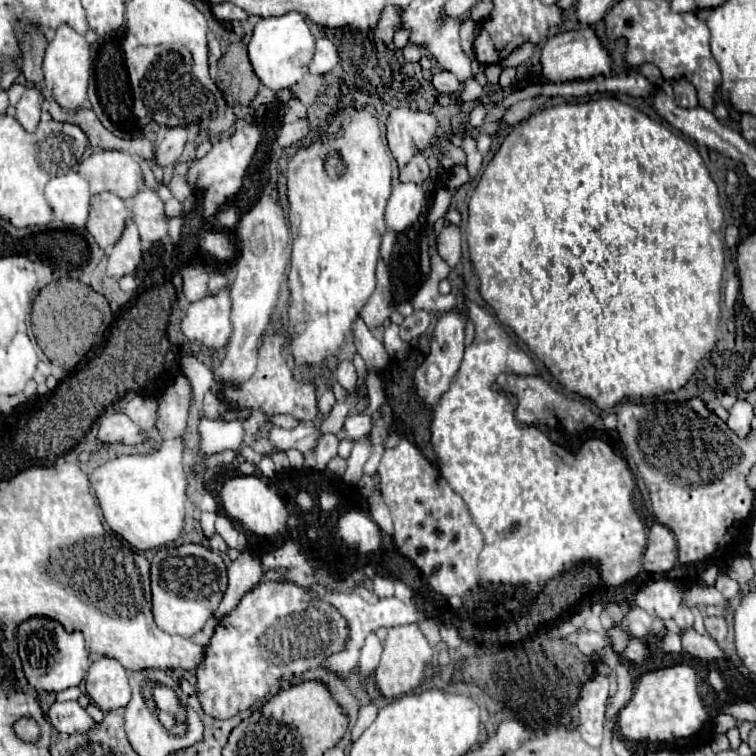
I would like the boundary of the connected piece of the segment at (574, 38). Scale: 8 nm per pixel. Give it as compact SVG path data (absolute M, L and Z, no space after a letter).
M591 28L571 30L571 32L555 34L545 42L541 50L541 68L543 68L543 76L555 84L589 80L593 76L599 76L611 70L611 56L607 54L605 48L601 48L601 42Z

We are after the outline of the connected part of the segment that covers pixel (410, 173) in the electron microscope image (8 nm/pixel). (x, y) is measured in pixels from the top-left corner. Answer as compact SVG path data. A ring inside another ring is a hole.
M419 154L419 156L413 156L413 160L401 168L399 172L399 180L401 182L415 182L415 184L423 184L425 180L429 178L429 164L427 164L427 158L425 154Z

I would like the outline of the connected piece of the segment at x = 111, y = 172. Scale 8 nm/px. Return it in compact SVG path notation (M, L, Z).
M99 150L83 158L79 162L79 176L89 182L93 194L109 190L123 200L135 196L143 184L139 162L119 150Z

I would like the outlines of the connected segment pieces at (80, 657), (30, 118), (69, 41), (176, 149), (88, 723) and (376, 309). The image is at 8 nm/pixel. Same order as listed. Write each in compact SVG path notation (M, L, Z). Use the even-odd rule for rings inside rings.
M31 618L19 626L17 642L25 678L33 688L45 692L61 692L65 688L81 684L89 668L89 652L85 650L85 642L79 632L69 634L59 622L49 618Z
M25 88L21 100L17 102L17 120L27 132L35 132L41 114L41 94L37 88Z
M67 24L59 26L55 38L47 44L47 50L43 56L43 74L45 74L47 90L51 92L51 96L61 108L75 110L83 106L83 102L87 100L89 66L91 66L91 58L89 58L87 40L81 34L77 34L73 28L69 28Z
M171 128L171 130L167 130L165 138L155 146L157 166L167 168L167 166L177 164L187 138L189 138L189 128Z
M55 702L47 710L51 724L61 734L79 734L89 732L95 722L87 716L87 712L77 702Z
M383 262L377 264L377 286L373 296L367 300L367 304L361 310L361 318L367 324L369 330L379 328L393 310L393 296L391 296L391 284L389 284L389 272Z

